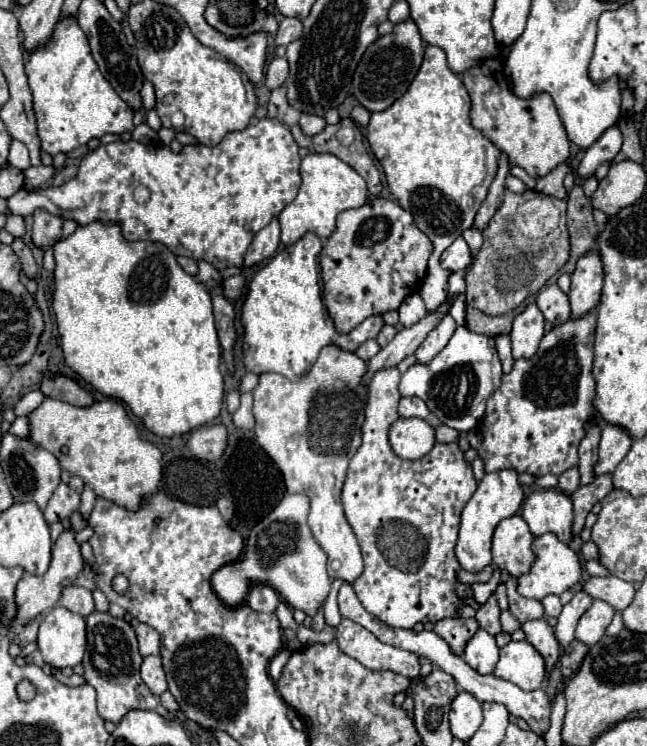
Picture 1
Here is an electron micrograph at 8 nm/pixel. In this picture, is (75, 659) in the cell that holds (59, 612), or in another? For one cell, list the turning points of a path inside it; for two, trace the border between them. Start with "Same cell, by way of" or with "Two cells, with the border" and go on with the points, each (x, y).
Same cell, by way of (64, 636)

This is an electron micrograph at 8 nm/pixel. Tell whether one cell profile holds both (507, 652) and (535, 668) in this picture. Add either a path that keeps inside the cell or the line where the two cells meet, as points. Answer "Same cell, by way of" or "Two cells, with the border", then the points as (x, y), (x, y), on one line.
Same cell, by way of (526, 653)

